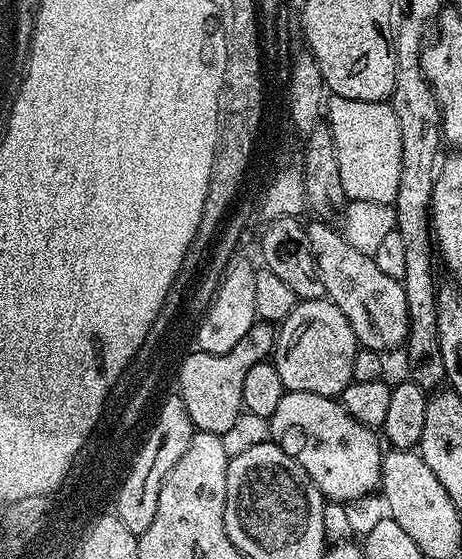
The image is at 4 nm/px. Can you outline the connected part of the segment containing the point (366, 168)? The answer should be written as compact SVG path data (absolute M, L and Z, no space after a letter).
M333 95L327 103L327 122L339 157L346 200L396 204L399 175L403 173L403 137L399 137L399 117L395 117L392 102L355 101Z

